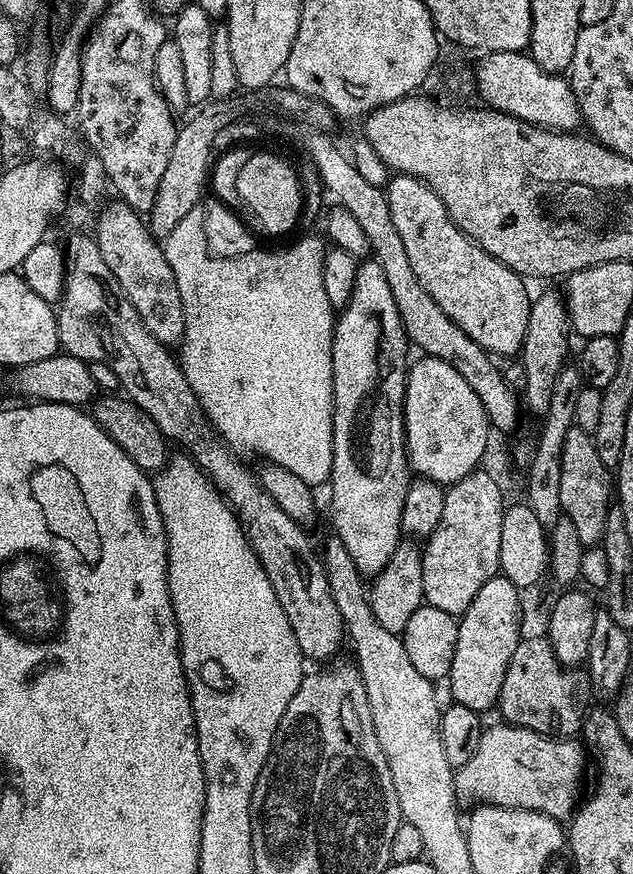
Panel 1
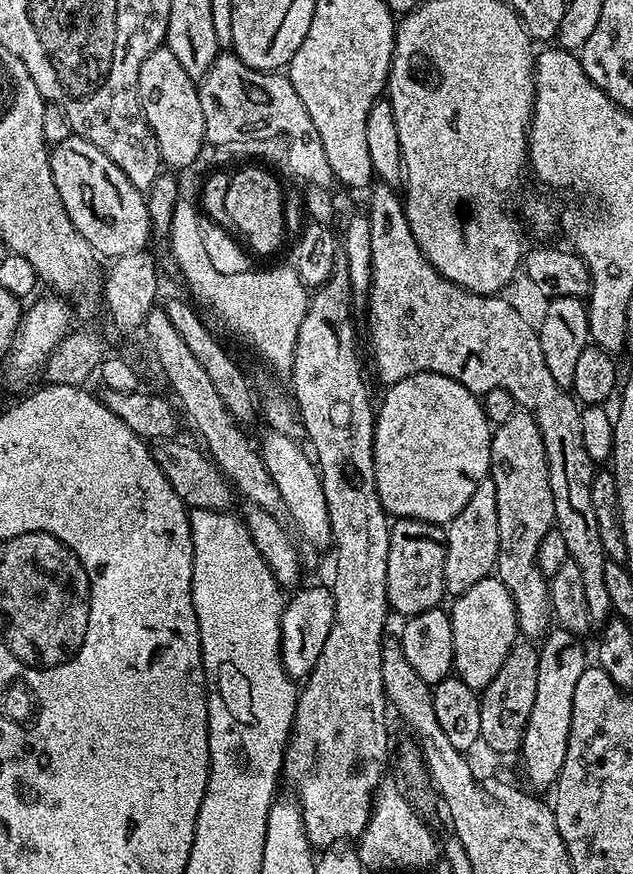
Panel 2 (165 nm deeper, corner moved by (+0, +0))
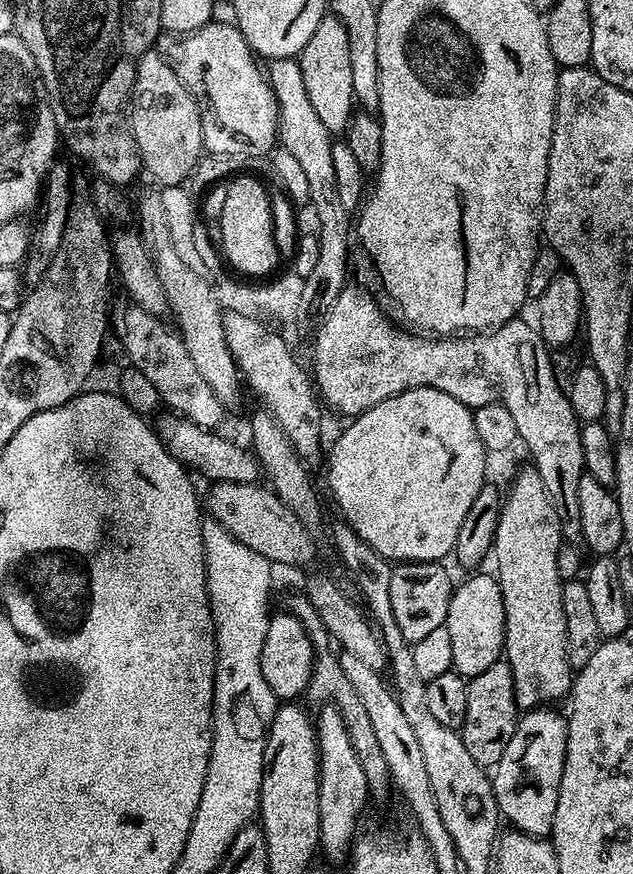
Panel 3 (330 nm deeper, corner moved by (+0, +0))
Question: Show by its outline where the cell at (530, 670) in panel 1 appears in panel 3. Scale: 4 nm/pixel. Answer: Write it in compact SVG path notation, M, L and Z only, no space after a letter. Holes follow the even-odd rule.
M501 658L494 662L494 666L489 666L488 669L482 670L482 674L468 680L466 722L464 727L459 729L459 734L466 742L466 750L470 750L474 762L478 762L488 770L498 764L506 751L506 746L514 738L517 721L514 674L507 659Z

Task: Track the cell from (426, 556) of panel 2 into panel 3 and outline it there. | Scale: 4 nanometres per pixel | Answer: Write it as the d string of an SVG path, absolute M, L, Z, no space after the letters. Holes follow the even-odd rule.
M400 562L390 574L390 606L394 610L394 622L402 630L402 638L408 644L422 642L422 638L444 627L446 614L450 610L450 598L454 579L440 562Z

